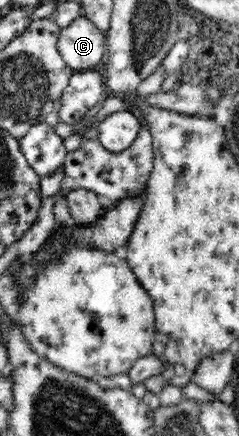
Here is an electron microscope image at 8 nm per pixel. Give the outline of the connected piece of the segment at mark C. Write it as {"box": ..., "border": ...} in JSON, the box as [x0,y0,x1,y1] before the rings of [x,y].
{"box":[58,16,107,72],"border":[[[80,16],[60,30],[58,51],[73,72],[102,69],[107,53],[106,37],[93,22]]]}

